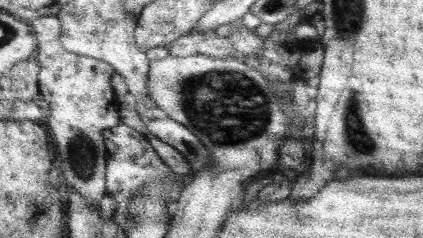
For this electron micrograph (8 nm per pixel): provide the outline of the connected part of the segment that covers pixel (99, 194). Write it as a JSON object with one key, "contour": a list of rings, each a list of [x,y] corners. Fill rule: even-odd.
{"contour":[[[41,17],[31,24],[40,43],[40,50],[36,54],[41,64],[38,75],[40,94],[50,105],[46,110],[45,120],[56,141],[62,175],[69,191],[79,191],[90,203],[99,205],[107,195],[109,154],[106,141],[103,141],[103,131],[121,123],[119,96],[112,86],[112,77],[116,71],[106,61],[69,53],[61,45],[59,17]]]}

